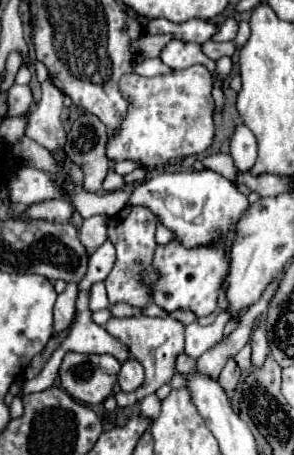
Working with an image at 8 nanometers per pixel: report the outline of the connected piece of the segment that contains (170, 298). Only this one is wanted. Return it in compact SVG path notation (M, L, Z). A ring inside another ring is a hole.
M174 237L170 243L156 247L154 265L162 269L162 285L158 285L158 293L154 293L154 303L158 307L168 313L174 309L190 309L196 317L208 317L218 309L218 295L228 277L226 255L220 241L188 249Z

